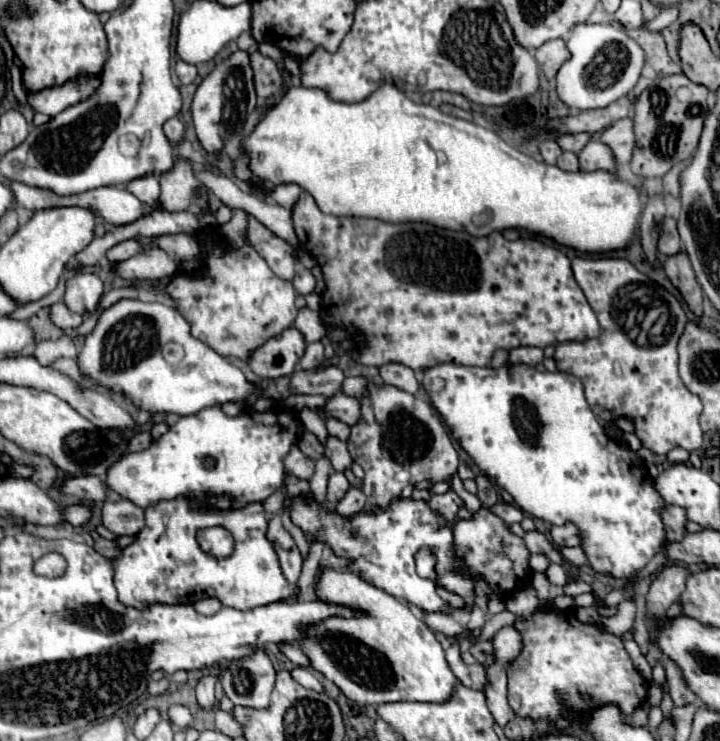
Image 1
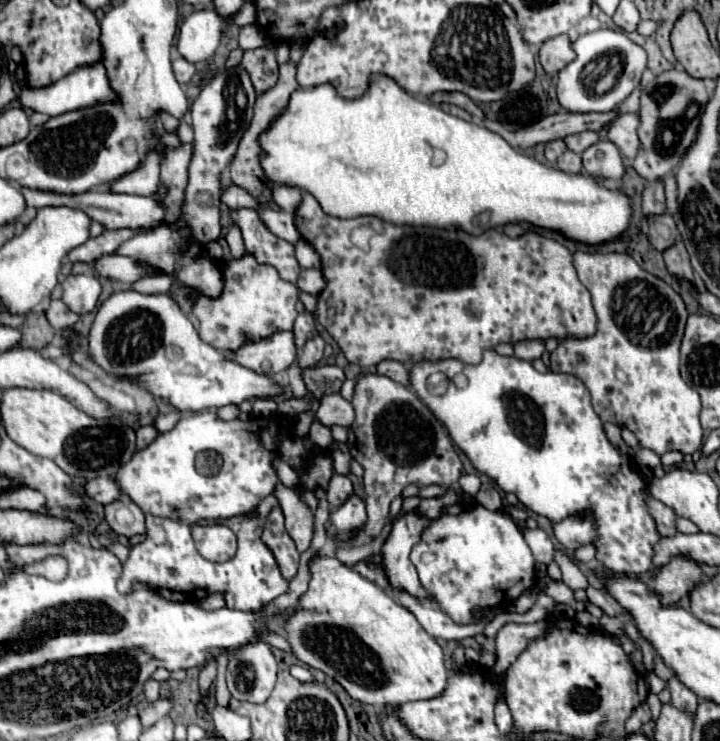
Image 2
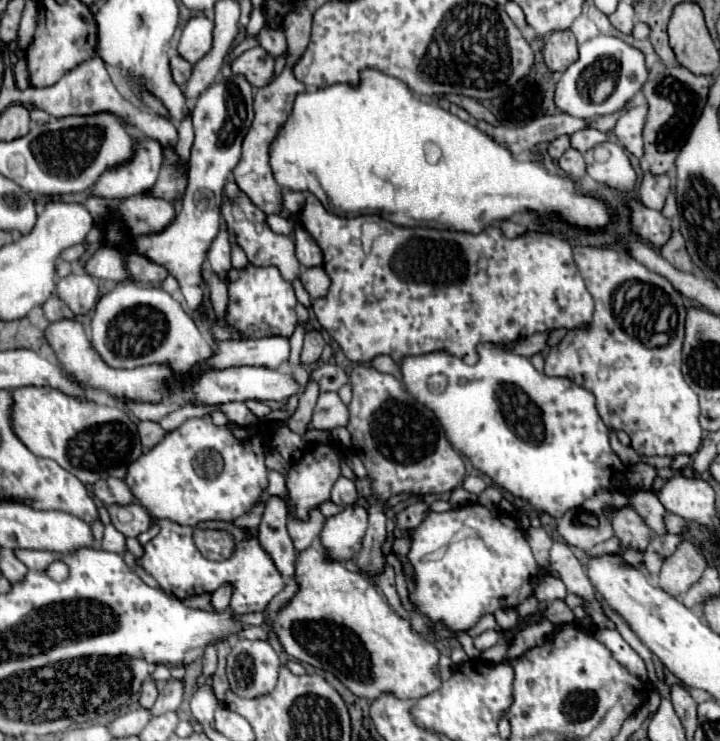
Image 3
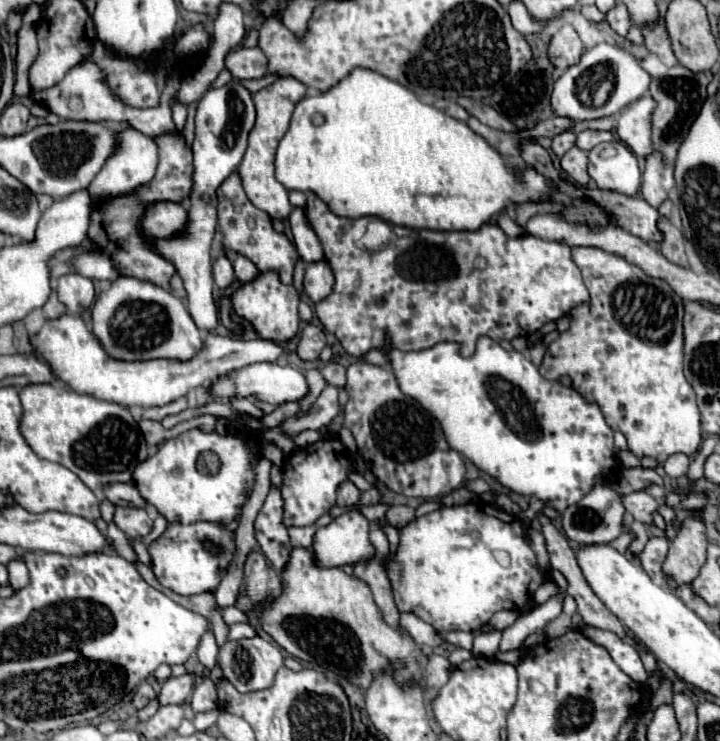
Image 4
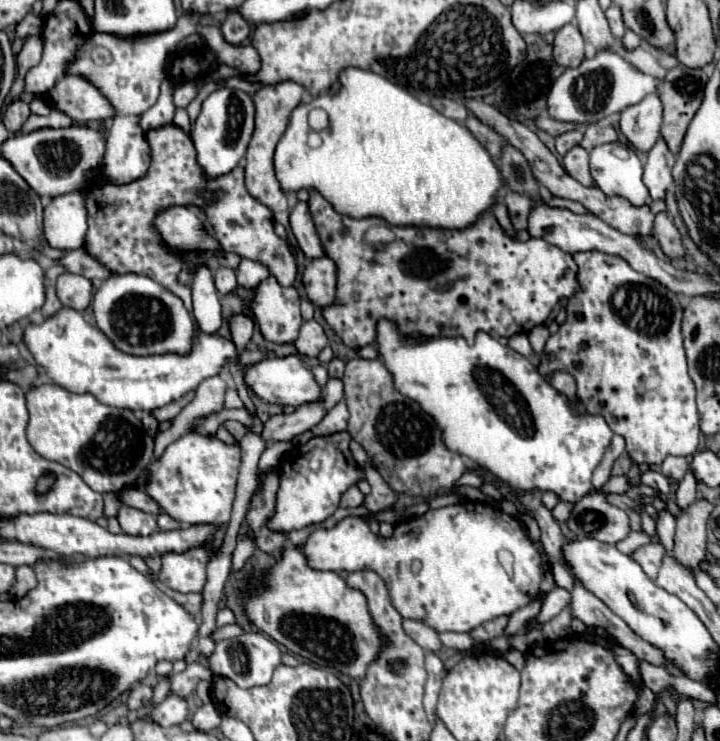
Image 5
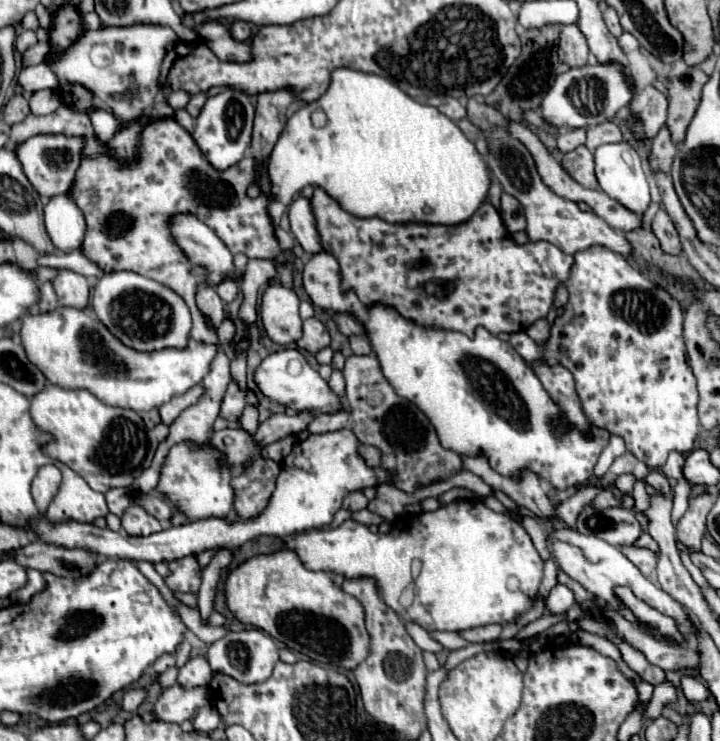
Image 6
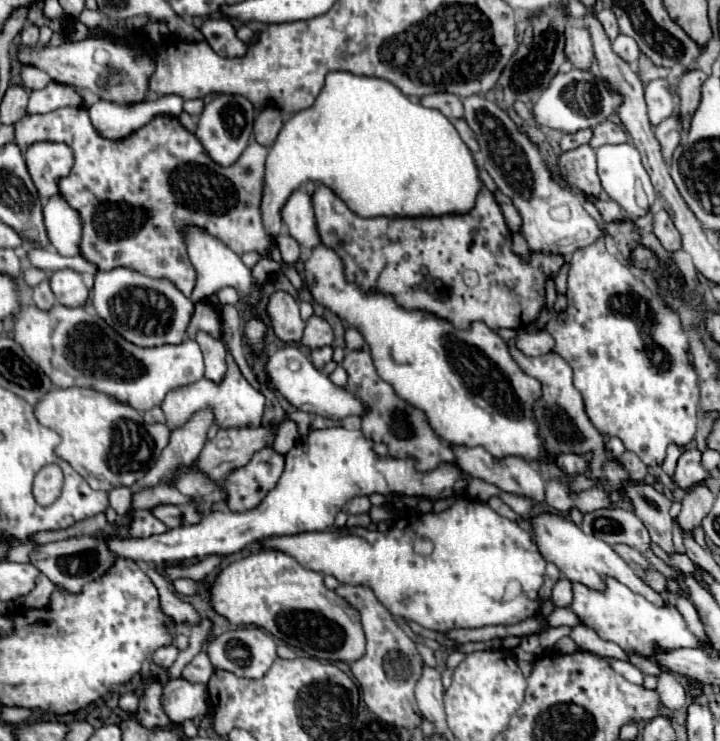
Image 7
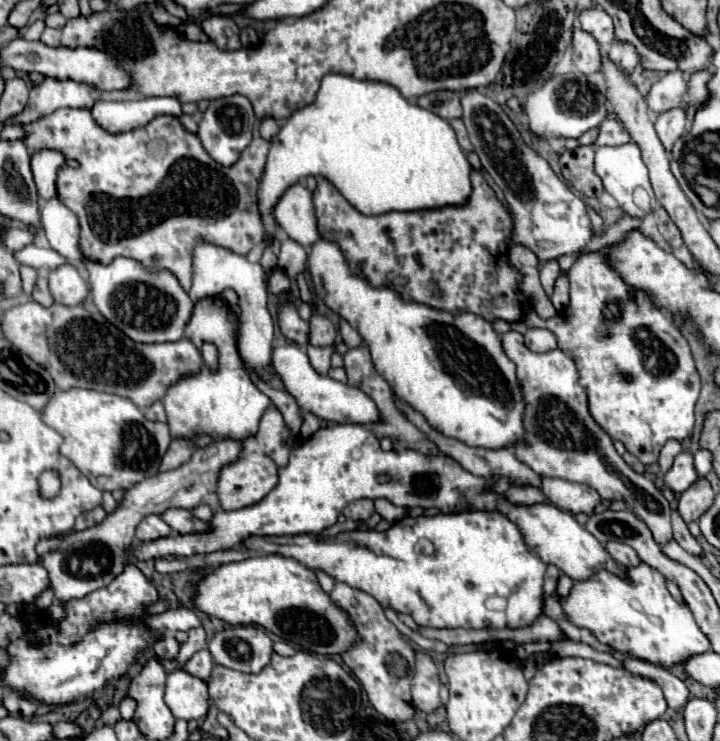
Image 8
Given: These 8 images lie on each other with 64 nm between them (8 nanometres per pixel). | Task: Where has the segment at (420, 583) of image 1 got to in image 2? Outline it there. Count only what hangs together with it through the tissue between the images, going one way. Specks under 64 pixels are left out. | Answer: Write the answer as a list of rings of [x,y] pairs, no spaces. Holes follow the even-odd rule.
[[[408,512],[394,522],[392,532],[382,546],[382,566],[388,570],[392,586],[396,590],[410,592],[416,598],[424,598],[426,590],[416,576],[414,564],[410,562],[410,550],[414,548],[414,544],[418,544],[426,524],[426,518]]]

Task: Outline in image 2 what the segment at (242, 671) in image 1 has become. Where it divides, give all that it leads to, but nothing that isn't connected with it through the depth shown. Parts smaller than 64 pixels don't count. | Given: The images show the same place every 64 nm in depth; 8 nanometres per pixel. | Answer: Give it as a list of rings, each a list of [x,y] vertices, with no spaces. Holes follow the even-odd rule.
[[[254,640],[230,654],[228,662],[228,690],[232,698],[254,704],[266,702],[276,684],[278,662],[268,644]]]

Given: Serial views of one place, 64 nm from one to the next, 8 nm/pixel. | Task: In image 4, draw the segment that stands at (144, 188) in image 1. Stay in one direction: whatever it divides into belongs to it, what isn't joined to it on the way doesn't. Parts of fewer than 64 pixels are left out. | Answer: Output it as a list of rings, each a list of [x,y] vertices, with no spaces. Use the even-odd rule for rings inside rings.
[[[126,126],[124,130],[120,130],[116,134],[116,148],[110,154],[110,158],[106,160],[106,164],[102,166],[102,170],[98,172],[98,176],[92,180],[88,192],[90,192],[92,200],[132,192],[134,188],[138,188],[138,186],[152,180],[152,176],[156,172],[156,164],[158,164],[158,148],[156,148],[154,140],[144,136],[142,132]]]

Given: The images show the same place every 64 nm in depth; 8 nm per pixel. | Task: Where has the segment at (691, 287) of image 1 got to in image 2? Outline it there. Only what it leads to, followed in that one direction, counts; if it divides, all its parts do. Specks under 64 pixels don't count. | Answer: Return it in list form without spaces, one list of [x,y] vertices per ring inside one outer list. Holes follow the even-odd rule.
[[[682,240],[674,242],[670,248],[666,248],[664,252],[664,262],[666,262],[666,268],[672,276],[682,276],[684,280],[690,280],[694,282],[694,270],[692,270],[692,264],[690,264],[690,256],[682,244]]]

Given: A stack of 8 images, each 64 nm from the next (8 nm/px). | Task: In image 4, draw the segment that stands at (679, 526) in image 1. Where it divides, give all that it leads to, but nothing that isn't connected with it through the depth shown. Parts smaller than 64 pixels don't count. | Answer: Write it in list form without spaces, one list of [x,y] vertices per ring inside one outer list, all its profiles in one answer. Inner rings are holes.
[[[632,492],[628,496],[622,496],[622,504],[632,518],[644,524],[652,524],[652,512],[658,510],[656,500],[646,492]]]

